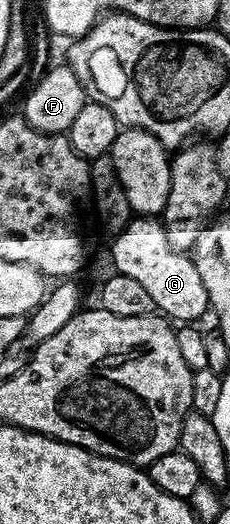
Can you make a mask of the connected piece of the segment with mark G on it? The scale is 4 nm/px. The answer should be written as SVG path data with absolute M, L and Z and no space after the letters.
M135 217L132 218L131 223L126 227L122 234L114 238L115 243L111 247L111 259L115 262L114 270L116 272L133 277L139 282L149 294L153 297L156 308L168 320L176 321L183 325L191 325L204 314L209 311L209 304L207 302L207 290L205 289L205 281L201 281L201 273L197 273L195 268L194 258L190 254L175 251L169 245L169 239L166 236L166 230L163 228L162 222L155 217Z

